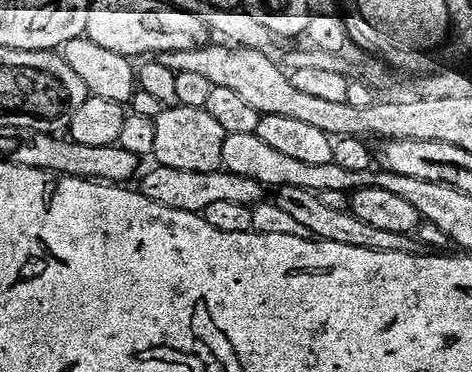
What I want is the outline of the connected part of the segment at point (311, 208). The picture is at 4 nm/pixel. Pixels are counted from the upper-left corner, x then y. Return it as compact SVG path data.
M276 186L271 200L287 215L292 215L296 221L316 240L331 243L347 243L347 247L367 247L367 251L399 251L400 253L422 252L423 245L416 241L416 236L395 231L383 231L380 227L371 227L371 223L363 223L363 219L355 219L348 209L335 211L335 207L326 207L321 194L312 193L303 187Z

